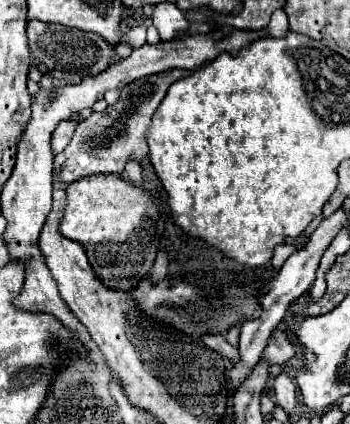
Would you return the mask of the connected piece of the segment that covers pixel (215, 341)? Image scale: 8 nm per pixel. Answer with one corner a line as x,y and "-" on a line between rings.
205,335
205,337
203,337
203,341
207,343
207,347
209,347
209,349
217,351
221,357
225,357
227,361
231,361
233,365
235,365
235,361
239,359
239,355
237,355
237,347
229,345
229,343
225,341
225,337
223,337
223,335

